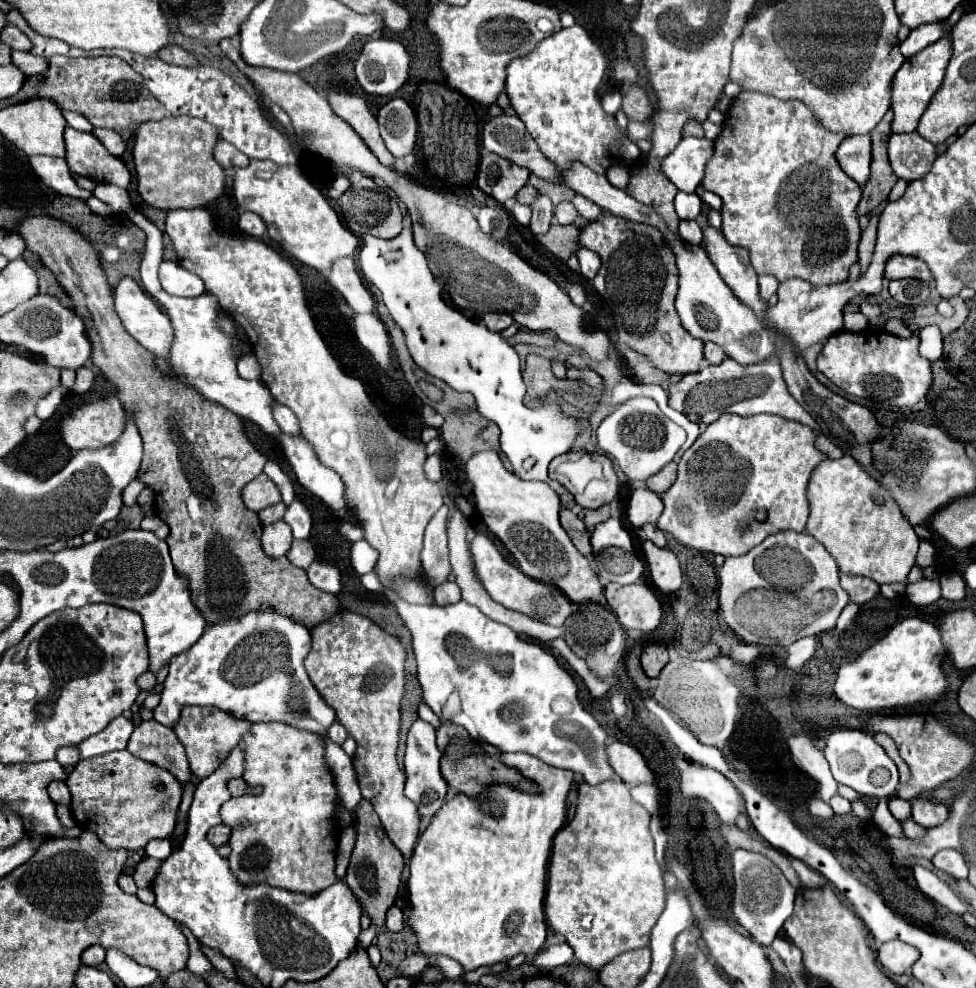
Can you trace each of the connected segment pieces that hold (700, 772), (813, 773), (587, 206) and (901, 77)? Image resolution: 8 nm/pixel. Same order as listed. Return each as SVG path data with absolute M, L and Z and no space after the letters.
M692 761L680 771L680 791L688 799L704 799L710 803L722 823L734 823L744 811L742 795L722 773Z
M794 735L788 741L788 747L790 747L790 756L793 763L818 783L820 799L828 801L836 793L838 783L834 781L824 755L818 749L814 749L810 739L804 737L804 735Z
M576 195L576 197L572 199L572 205L574 205L576 211L578 211L584 219L588 219L588 221L596 221L596 219L602 217L602 213L604 213L596 203L592 203L590 199L586 199L586 197L582 197L582 195Z
M944 35L942 39L938 39L936 43L930 43L926 49L922 49L920 53L916 53L914 57L902 63L902 67L894 75L894 93L892 93L892 103L890 103L890 109L894 113L894 119L892 119L894 133L908 133L918 127L922 113L926 111L932 95L942 83L950 57L952 57L952 39L950 35Z

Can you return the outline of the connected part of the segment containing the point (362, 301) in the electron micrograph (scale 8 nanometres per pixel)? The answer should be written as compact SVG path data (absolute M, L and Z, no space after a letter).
M354 257L338 259L330 269L328 281L332 287L336 287L344 295L344 299L356 313L372 313L376 309L374 297L368 291L368 287L364 285L364 281L356 269Z

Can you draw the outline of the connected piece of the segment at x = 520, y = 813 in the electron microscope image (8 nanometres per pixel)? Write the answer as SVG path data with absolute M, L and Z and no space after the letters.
M510 753L502 757L506 765L516 767L524 777L536 781L542 787L542 793L528 795L512 787L494 785L494 789L486 789L482 795L478 795L478 799L456 795L442 805L442 809L432 817L426 831L418 837L410 861L408 893L412 911L408 915L408 925L416 935L416 945L420 953L426 953L428 957L446 955L458 961L464 971L506 963L518 953L534 957L542 949L546 937L546 869L552 851L552 839L564 825L564 801L574 773L550 767L526 753Z

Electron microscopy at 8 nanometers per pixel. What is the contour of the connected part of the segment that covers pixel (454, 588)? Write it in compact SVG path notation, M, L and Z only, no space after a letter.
M444 581L438 587L434 587L434 601L438 605L450 605L460 601L460 587L452 581Z

